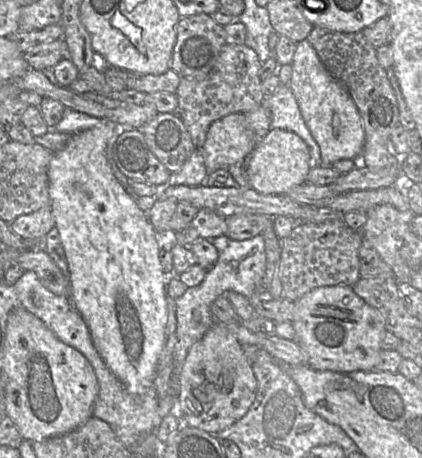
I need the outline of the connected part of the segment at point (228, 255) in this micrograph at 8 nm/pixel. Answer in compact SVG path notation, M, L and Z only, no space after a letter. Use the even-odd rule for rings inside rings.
M223 234L218 237L213 237L209 241L217 249L217 261L212 265L212 267L204 268L206 270L205 277L198 285L188 287L183 295L175 299L177 328L174 356L174 373L176 373L176 378L177 373L179 373L179 371L181 370L183 363L187 357L188 351L190 350L192 345L203 338L205 333L214 324L214 318L211 312L211 304L215 301L217 297L221 296L226 291L233 290L247 297L253 306L261 301L260 295L264 294L267 291L266 288L263 286L263 278L265 275L267 261L264 247L264 239L260 234L243 240L233 239L226 234Z

